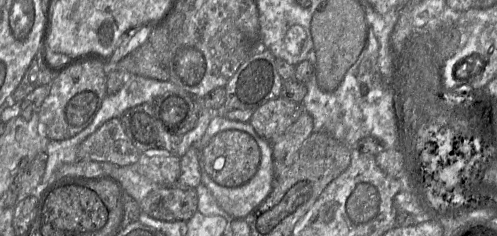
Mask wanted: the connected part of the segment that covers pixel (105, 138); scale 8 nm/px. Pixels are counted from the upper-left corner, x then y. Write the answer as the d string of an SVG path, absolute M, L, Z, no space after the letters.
M113 118L79 145L77 160L135 166L140 154L126 134L120 118Z

